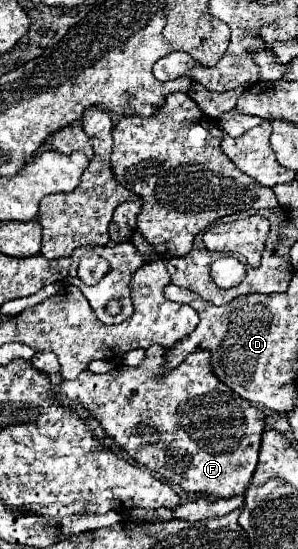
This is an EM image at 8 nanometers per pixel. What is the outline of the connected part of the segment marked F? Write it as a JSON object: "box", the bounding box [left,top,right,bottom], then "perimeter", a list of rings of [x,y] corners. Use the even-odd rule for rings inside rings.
{"box":[59,344,265,498],"perimeter":[[[153,344],[145,350],[145,360],[139,366],[119,366],[105,374],[83,370],[75,380],[63,380],[59,392],[65,396],[79,396],[79,404],[99,420],[105,432],[121,444],[123,450],[127,450],[141,466],[155,474],[163,474],[185,492],[203,492],[217,498],[231,498],[231,494],[243,496],[257,466],[257,454],[265,430],[265,412],[227,390],[223,382],[217,382],[215,374],[211,374],[211,354],[197,350],[167,376],[159,374],[163,358],[165,350],[159,344]]]}

